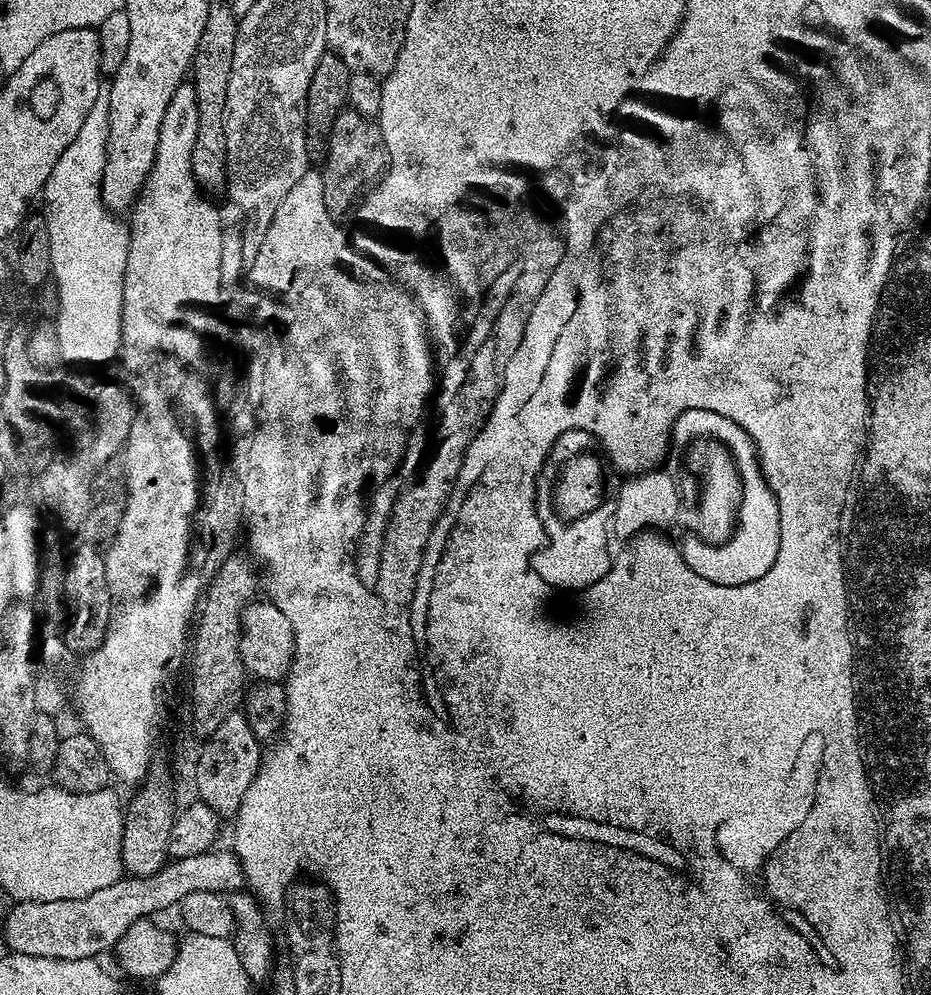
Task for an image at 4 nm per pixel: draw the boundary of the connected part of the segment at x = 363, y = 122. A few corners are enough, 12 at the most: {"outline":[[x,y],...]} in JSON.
{"outline":[[351,106],[333,122],[320,168],[340,218],[383,175],[379,123]]}

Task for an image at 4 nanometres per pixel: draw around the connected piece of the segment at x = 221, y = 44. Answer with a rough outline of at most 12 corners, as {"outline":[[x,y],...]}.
{"outline":[[213,2],[190,65],[198,138],[190,170],[228,190],[224,107],[238,18]]}

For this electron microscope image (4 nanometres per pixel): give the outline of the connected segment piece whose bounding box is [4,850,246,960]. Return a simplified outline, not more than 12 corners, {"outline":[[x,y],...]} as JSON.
{"outline":[[235,851],[169,859],[86,898],[13,903],[18,956],[91,960],[194,890],[239,892]]}

